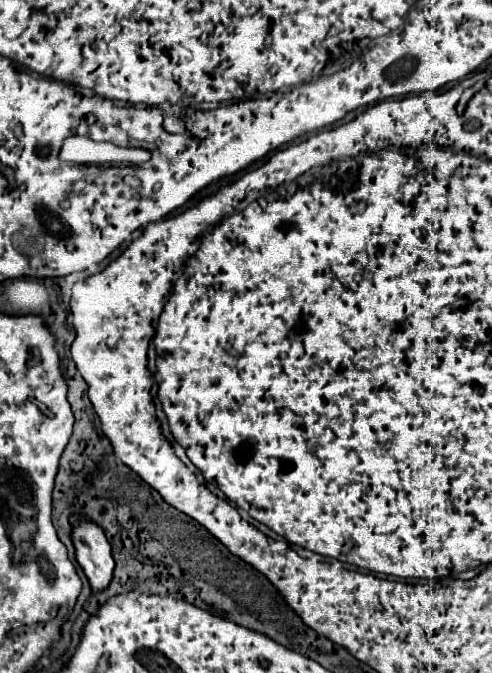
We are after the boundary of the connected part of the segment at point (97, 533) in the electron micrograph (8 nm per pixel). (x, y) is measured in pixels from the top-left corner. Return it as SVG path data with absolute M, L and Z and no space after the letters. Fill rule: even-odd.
M69 517L73 525L71 541L75 545L77 563L83 567L93 591L103 591L113 577L113 557L109 541L97 525L91 521L79 521L79 517Z

